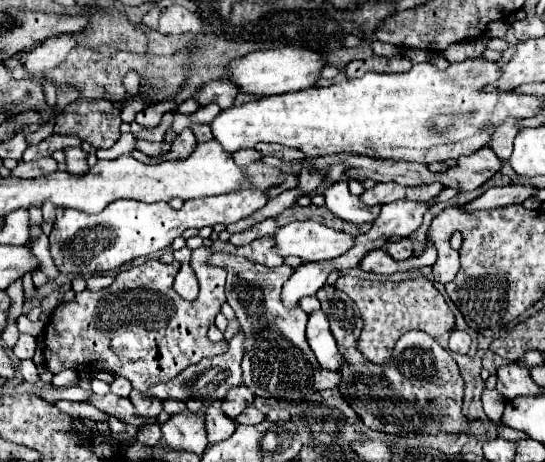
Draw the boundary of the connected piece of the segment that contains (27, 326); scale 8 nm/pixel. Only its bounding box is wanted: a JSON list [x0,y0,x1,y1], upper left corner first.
[17,315,44,338]

